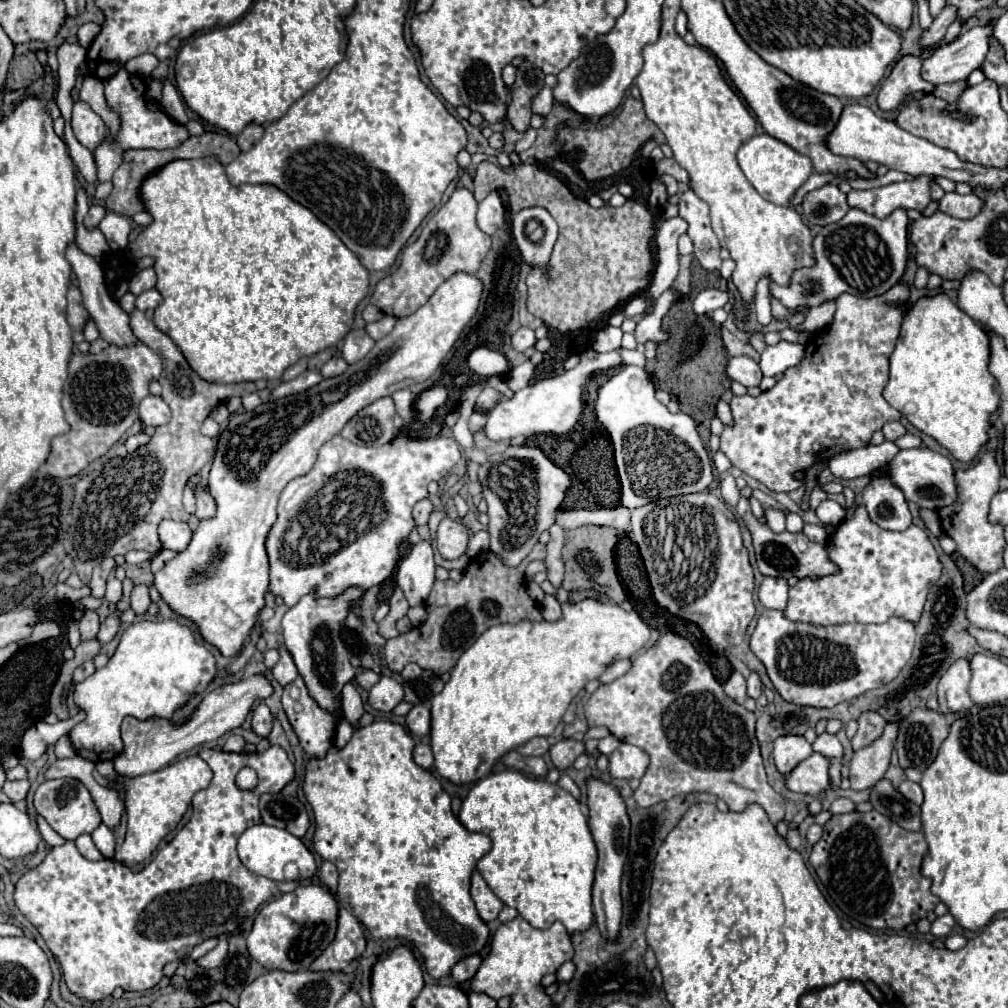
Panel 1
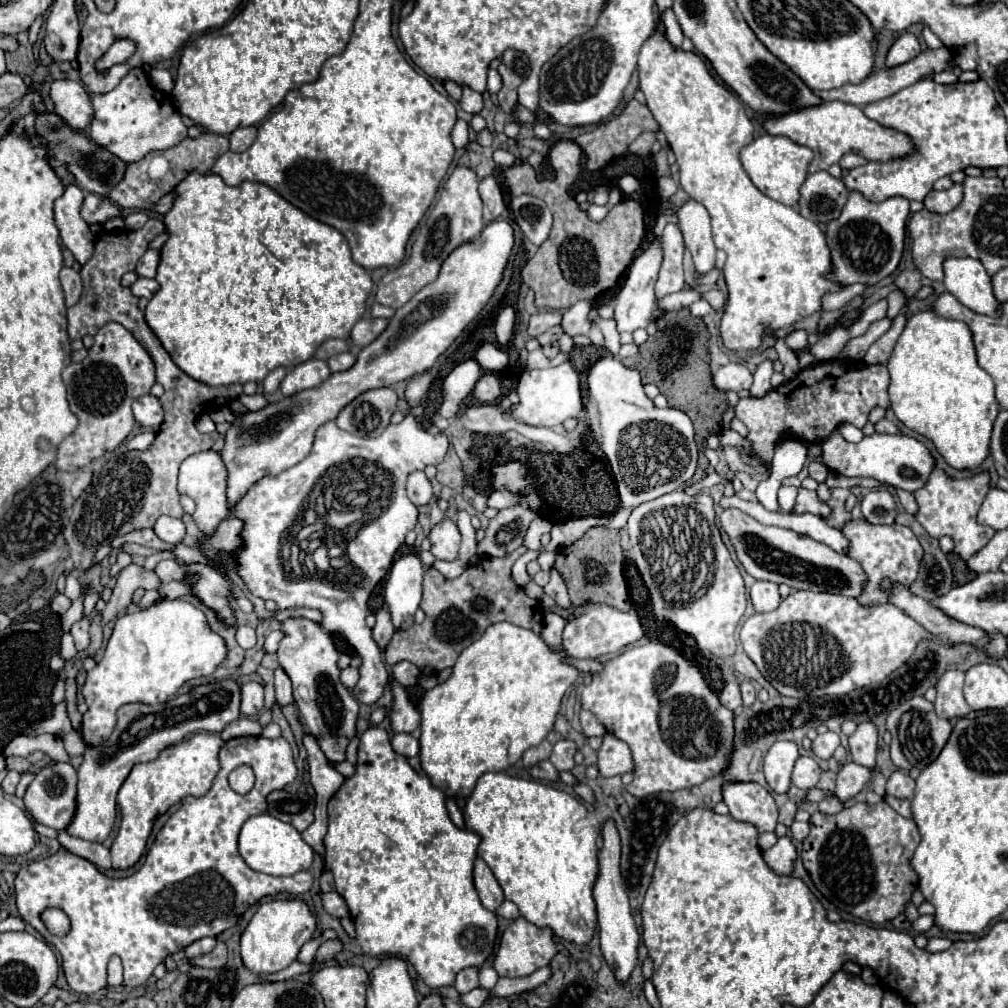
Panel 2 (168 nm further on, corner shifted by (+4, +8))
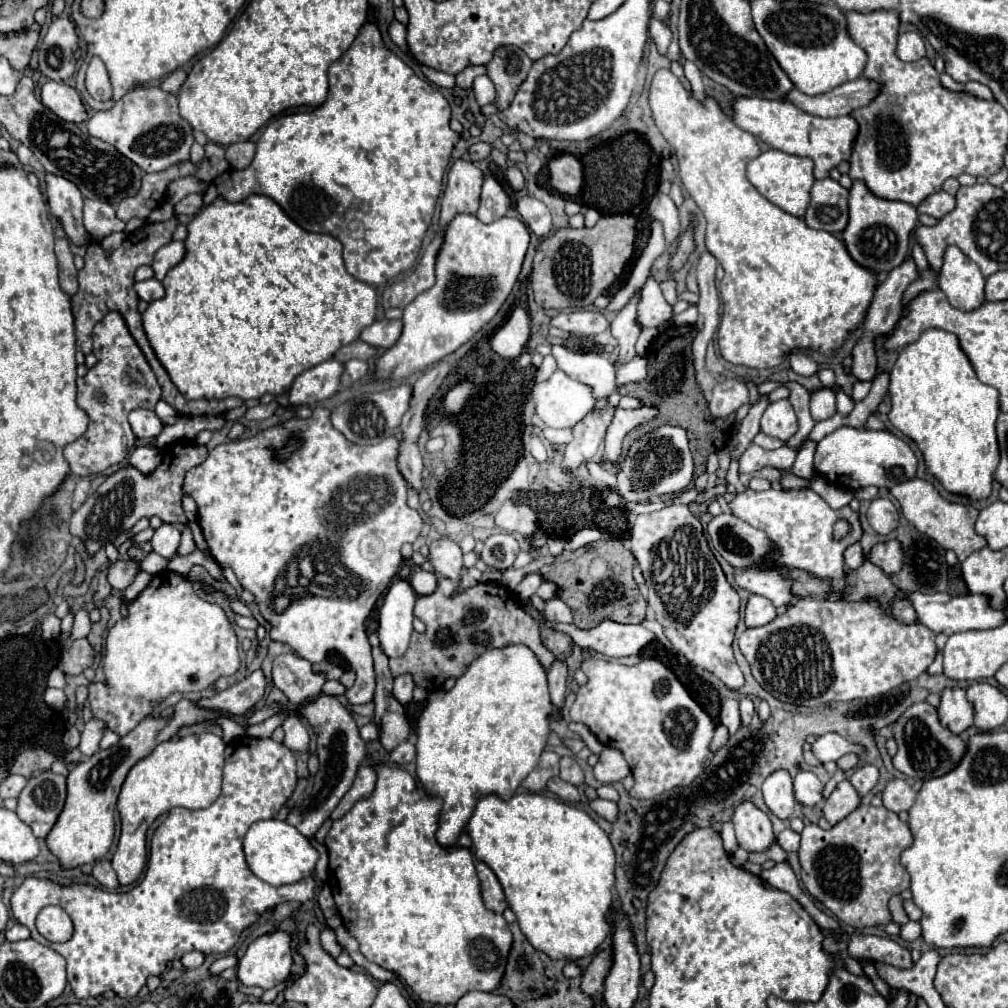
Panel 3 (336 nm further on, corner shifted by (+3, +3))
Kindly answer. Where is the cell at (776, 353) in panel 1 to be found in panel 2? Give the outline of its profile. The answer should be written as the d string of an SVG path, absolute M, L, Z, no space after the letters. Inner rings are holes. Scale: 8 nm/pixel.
M767 360L759 364L755 376L753 376L753 386L749 388L749 394L755 398L763 398L767 392L771 392L771 374L773 374L773 364Z

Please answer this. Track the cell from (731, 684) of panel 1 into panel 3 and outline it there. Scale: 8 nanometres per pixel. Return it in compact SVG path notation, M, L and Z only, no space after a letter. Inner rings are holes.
M726 699L722 703L722 713L720 713L720 723L728 727L730 735L734 735L740 727L740 709L738 709L738 699Z

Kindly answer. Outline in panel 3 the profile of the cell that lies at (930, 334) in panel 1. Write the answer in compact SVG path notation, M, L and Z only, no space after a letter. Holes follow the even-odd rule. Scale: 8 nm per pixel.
M926 329L918 341L906 345L892 371L890 371L890 401L892 409L888 413L890 423L910 437L922 451L928 473L938 477L944 489L952 493L970 495L970 499L984 499L992 491L992 473L998 465L998 443L996 443L996 419L1000 413L998 391L976 377L976 371L960 347L954 333L944 329Z

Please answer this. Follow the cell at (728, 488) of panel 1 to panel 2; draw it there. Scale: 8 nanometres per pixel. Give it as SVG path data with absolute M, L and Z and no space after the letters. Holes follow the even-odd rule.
M735 494L731 498L723 498L721 500L721 508L739 508L739 510L747 512L749 516L753 516L755 520L763 522L763 524L771 524L771 526L781 526L781 528L789 528L789 530L795 530L795 532L803 532L803 534L811 536L813 540L817 540L821 544L827 544L835 552L843 552L843 554L849 552L849 540L843 536L843 532L833 528L833 526L829 526L819 516L811 516L811 514L789 516L789 514L769 512L761 504L745 502L739 496L735 496Z

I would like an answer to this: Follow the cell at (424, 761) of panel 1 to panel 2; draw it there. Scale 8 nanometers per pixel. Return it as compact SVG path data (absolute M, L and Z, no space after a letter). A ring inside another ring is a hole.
M395 734L391 740L391 746L397 754L401 754L405 758L419 754L419 742L411 734Z

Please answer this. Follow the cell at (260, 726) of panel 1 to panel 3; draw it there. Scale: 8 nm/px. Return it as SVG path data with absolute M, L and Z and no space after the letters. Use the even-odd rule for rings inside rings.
M258 669L240 683L228 687L226 691L220 691L216 697L200 699L198 705L222 709L228 711L230 715L246 715L264 697L264 687L266 687L266 679L262 669Z

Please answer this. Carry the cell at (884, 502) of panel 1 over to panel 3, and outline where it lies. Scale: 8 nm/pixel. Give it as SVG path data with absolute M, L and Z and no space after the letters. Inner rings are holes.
M884 497L872 499L866 519L872 525L872 529L880 535L888 535L890 531L894 531L898 527L898 511L892 505L892 501L884 499Z

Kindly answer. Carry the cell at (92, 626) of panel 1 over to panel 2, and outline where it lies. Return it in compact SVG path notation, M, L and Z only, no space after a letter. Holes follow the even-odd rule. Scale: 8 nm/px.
M81 618L77 624L73 624L71 636L73 636L73 640L75 640L77 652L87 650L87 646L89 646L89 620L87 620L87 618Z

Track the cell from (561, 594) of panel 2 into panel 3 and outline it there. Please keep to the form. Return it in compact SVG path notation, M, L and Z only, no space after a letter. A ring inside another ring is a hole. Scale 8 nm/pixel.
M556 595L546 601L544 605L544 617L548 621L558 621L558 623L572 623L572 611L570 607Z

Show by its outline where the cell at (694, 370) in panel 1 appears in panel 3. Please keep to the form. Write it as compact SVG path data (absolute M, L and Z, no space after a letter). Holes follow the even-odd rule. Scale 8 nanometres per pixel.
M676 327L674 333L666 333L662 335L664 339L660 347L656 347L656 357L652 363L648 363L648 375L642 383L626 383L620 387L622 395L632 395L636 399L640 399L644 405L654 405L660 409L658 417L642 427L636 427L634 431L630 431L624 437L624 443L634 443L638 437L642 437L644 433L652 431L658 425L670 423L670 425L678 425L684 427L690 439L690 449L692 449L692 457L694 457L694 477L702 475L706 471L706 457L710 453L716 453L718 449L726 447L730 441L730 431L734 425L734 417L712 417L712 413L708 413L708 403L702 395L702 389L696 381L694 375L694 365L692 365L692 337L696 335L696 327Z

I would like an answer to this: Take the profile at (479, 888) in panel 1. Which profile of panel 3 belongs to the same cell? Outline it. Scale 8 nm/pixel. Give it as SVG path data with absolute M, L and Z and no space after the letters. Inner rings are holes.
M480 861L476 863L476 871L478 871L478 877L480 877L482 899L484 899L486 909L490 909L494 913L502 913L508 907L508 903L504 899L504 891L502 891L498 877L494 875L494 871L486 863L480 863Z

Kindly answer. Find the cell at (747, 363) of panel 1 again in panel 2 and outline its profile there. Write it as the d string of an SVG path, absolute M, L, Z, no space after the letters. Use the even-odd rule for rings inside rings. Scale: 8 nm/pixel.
M731 362L727 366L721 366L713 376L715 388L723 390L723 392L749 390L751 382L753 382L753 374L747 370L745 364L739 364L739 362Z

